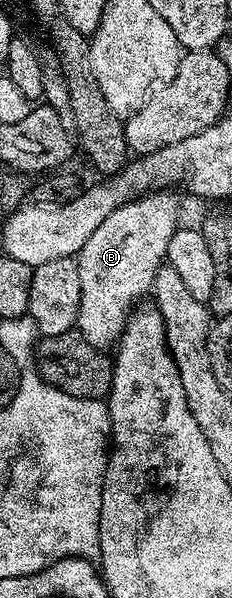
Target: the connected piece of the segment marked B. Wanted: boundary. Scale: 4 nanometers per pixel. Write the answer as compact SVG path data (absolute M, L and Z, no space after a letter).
M158 189L138 199L130 199L125 205L113 209L113 213L109 213L109 217L105 217L105 221L93 229L93 237L89 237L89 241L85 241L79 250L77 262L81 273L81 301L77 330L85 337L85 341L89 341L89 345L102 351L114 348L127 328L133 308L142 300L139 298L154 288L155 275L164 266L167 257L169 237L173 237L173 233L181 226L179 199L175 194L171 189Z

